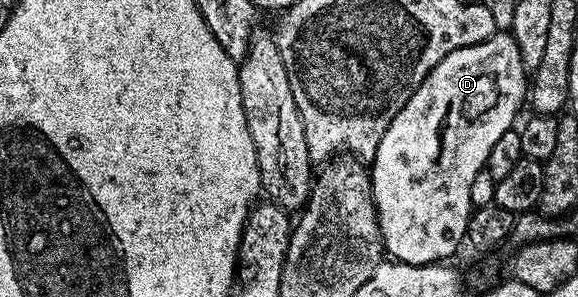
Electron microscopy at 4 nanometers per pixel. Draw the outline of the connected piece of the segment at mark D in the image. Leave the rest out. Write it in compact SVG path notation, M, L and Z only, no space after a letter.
M495 31L492 36L480 43L452 51L447 57L440 59L440 63L436 63L433 71L426 76L424 83L420 83L420 87L416 87L416 91L410 96L408 103L404 103L404 107L400 107L396 119L392 119L388 131L384 131L384 139L380 139L380 147L368 169L370 183L374 190L374 206L378 209L378 226L382 232L382 243L385 252L393 260L403 265L442 263L450 259L450 256L457 251L458 244L463 244L468 219L472 212L470 192L474 189L474 180L477 179L478 173L480 177L480 174L485 170L488 151L492 151L492 147L499 141L500 135L504 135L504 131L515 128L516 122L519 120L518 108L524 105L527 97L528 72L521 61L520 48L517 46L516 39L506 31Z

